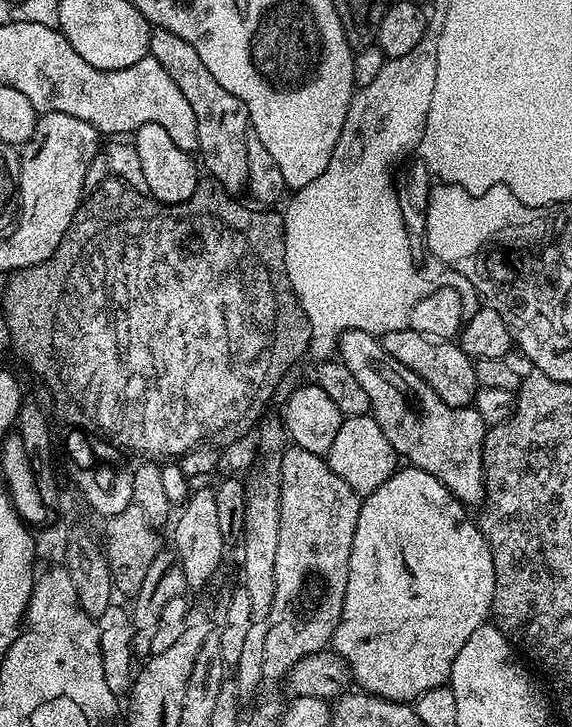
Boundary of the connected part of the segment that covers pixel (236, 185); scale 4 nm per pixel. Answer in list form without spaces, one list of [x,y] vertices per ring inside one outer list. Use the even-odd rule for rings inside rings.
[[[153,27],[148,43],[148,55],[160,63],[162,70],[166,70],[170,78],[174,78],[174,86],[178,86],[178,90],[186,94],[186,102],[190,102],[194,109],[194,118],[198,122],[198,156],[202,161],[203,171],[211,179],[217,180],[227,192],[243,193],[248,182],[250,135],[248,111],[244,103],[234,98],[230,90],[218,86],[214,74],[210,74],[202,58],[198,58],[198,50],[194,50],[190,42],[178,38],[178,34],[170,34],[170,30],[165,28]]]

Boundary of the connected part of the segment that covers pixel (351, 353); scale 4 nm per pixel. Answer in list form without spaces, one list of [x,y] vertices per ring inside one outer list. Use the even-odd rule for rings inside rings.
[[[362,330],[341,332],[338,356],[350,374],[366,389],[370,412],[382,434],[394,446],[397,457],[404,456],[413,468],[434,474],[465,505],[479,505],[484,494],[484,433],[486,425],[475,407],[451,408],[402,362],[382,350],[379,339]]]

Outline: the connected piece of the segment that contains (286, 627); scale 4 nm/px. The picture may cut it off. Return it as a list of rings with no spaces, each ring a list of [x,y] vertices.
[[[288,446],[279,453],[280,470],[278,469],[278,477],[280,479],[280,512],[281,526],[279,527],[278,554],[275,555],[274,563],[274,602],[273,609],[270,610],[270,628],[267,631],[265,662],[262,663],[264,671],[264,680],[280,680],[291,673],[292,668],[298,662],[302,662],[302,658],[306,658],[315,652],[323,652],[332,643],[332,636],[336,633],[338,622],[342,618],[342,602],[346,598],[346,582],[348,581],[348,567],[350,566],[350,550],[354,542],[354,530],[358,526],[358,514],[362,503],[361,497],[356,495],[350,486],[346,486],[346,482],[342,482],[342,478],[338,478],[338,474],[334,474],[334,470],[330,470],[327,459],[318,454],[310,454],[310,450],[302,450],[295,446]]]

